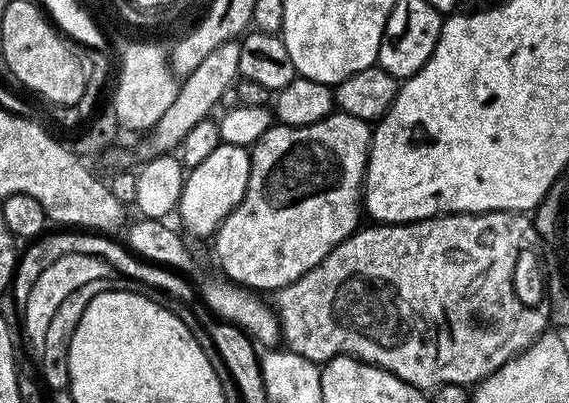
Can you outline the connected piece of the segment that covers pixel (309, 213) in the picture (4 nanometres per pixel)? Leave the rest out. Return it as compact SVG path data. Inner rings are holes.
M337 111L325 117L324 120L317 121L311 125L283 125L281 123L271 125L266 136L261 137L252 146L250 174L248 175L245 199L227 215L220 223L217 231L212 235L212 253L216 259L218 256L218 265L223 269L221 272L235 284L245 286L249 290L263 291L262 289L270 289L269 291L277 291L286 285L291 285L296 279L300 279L300 275L312 271L312 267L316 267L322 262L337 245L344 243L344 239L352 236L359 228L360 222L358 220L363 220L364 217L362 187L366 184L366 164L370 158L371 136L372 129L367 122L356 119L347 113L339 113Z

